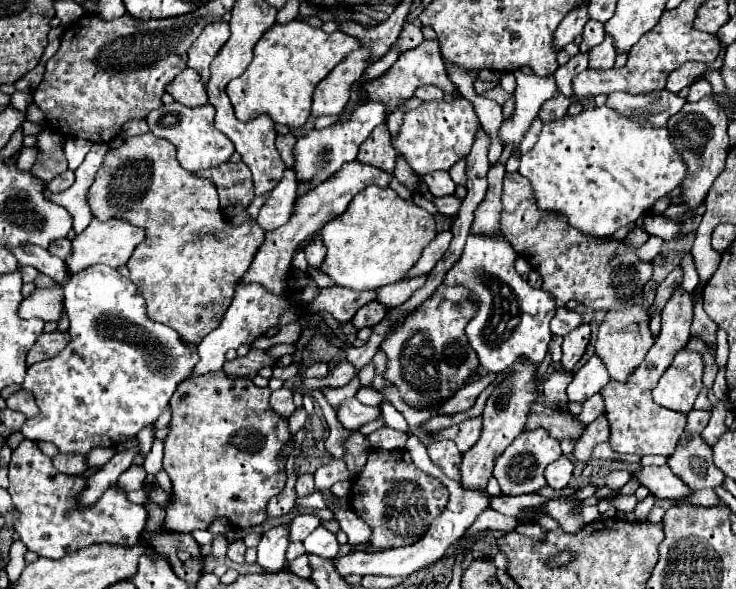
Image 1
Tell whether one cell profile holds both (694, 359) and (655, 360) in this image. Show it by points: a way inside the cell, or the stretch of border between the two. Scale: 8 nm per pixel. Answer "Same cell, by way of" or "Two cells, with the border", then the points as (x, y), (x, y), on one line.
Two cells, with the border (686, 347), (678, 349), (671, 365), (665, 370), (659, 383), (652, 391), (655, 404), (670, 411), (686, 415)

